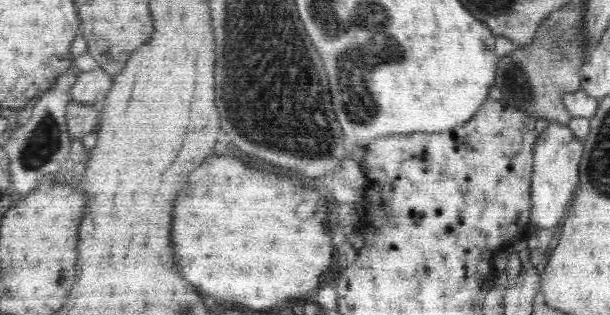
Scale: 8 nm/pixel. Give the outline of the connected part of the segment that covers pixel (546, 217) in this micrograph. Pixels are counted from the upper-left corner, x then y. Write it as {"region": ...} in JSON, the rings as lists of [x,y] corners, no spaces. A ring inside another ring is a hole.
{"region":[[[547,123],[534,147],[531,178],[530,223],[541,229],[557,231],[566,215],[566,209],[574,199],[574,191],[580,182],[583,167],[584,144],[576,138],[569,126]]]}

